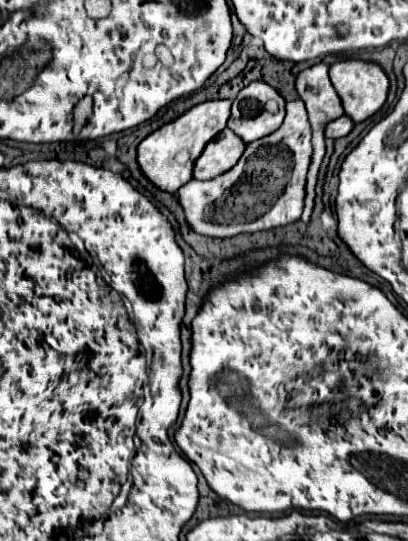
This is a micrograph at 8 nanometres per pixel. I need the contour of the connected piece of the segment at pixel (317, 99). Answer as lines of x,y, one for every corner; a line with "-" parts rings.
318,63
310,69
304,69
298,73
298,79
296,79
296,91
300,95
300,99
306,103
306,109
308,109
308,117
310,117
310,123
312,123
312,129
314,129
314,163
310,165
310,173
308,173
308,179
306,183
310,183
310,199
306,199
306,205
304,205
304,213
302,217
306,217
306,223
310,223
310,217
312,217
312,211
314,211
314,199
316,199
316,183
318,183
318,169
322,165
322,159
324,159
324,153
326,153
326,137
324,137
324,129
328,123
336,121
338,117
344,115
344,107
342,107
342,101
330,81
330,75
328,75
328,65
326,63

